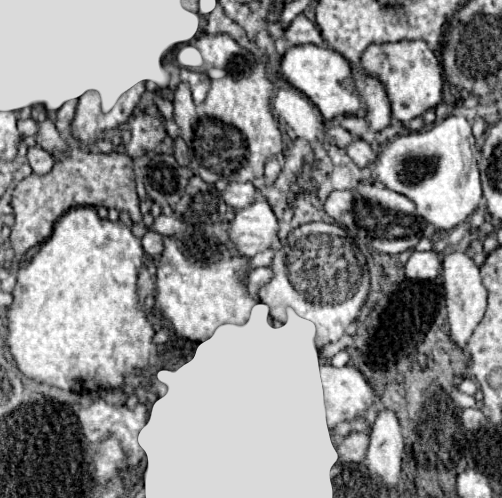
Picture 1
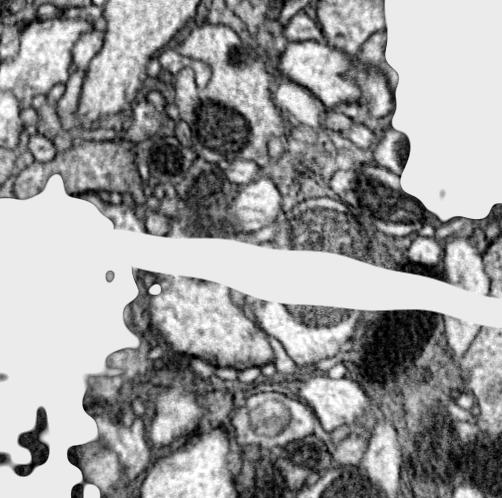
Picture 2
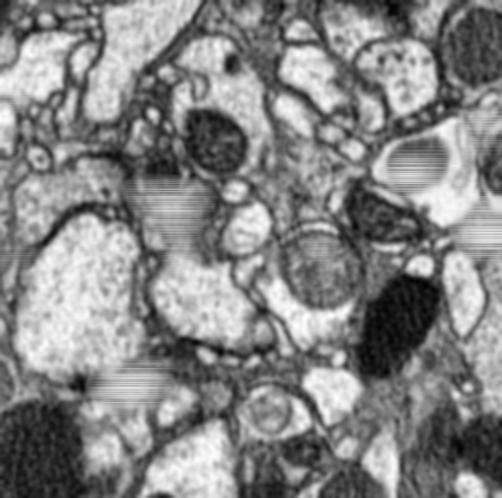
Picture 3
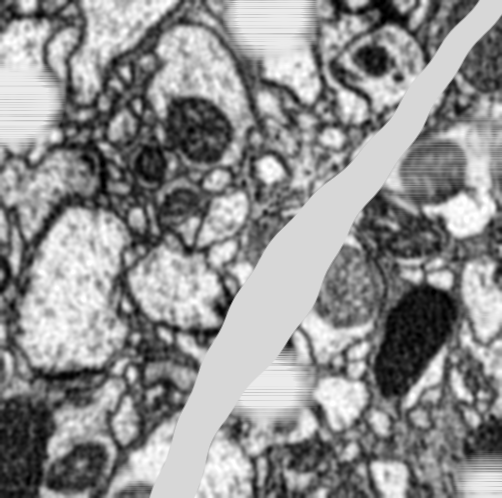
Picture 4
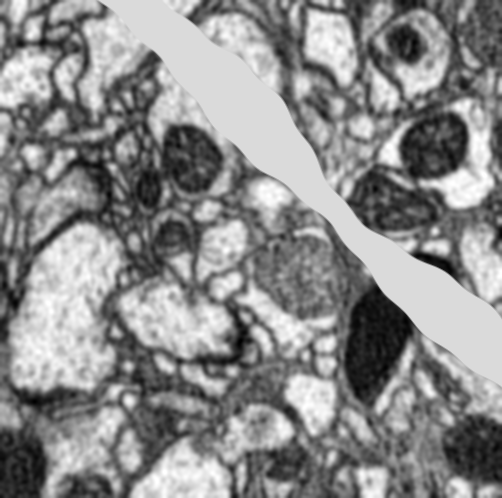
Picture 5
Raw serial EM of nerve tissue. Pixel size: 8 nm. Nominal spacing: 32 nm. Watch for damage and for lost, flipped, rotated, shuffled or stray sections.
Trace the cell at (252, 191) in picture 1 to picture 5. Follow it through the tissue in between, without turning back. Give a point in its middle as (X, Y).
(205, 212)

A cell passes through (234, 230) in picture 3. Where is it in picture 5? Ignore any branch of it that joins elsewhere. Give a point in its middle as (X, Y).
(221, 245)

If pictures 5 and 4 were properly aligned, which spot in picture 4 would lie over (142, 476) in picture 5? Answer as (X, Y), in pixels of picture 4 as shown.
(139, 447)

